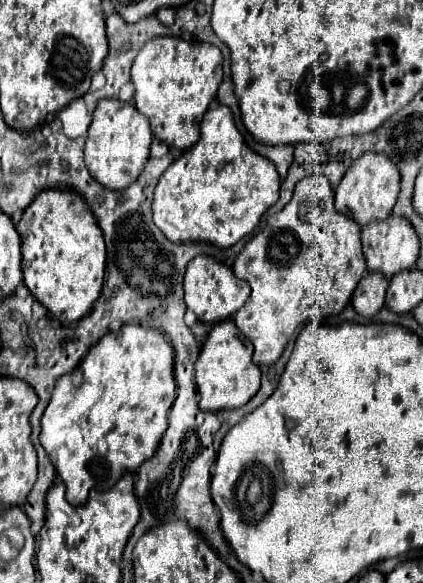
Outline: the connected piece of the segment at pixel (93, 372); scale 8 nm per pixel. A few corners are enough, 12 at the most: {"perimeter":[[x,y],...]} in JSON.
{"perimeter":[[105,334],[61,376],[41,444],[81,506],[149,460],[175,402],[167,338]]}

